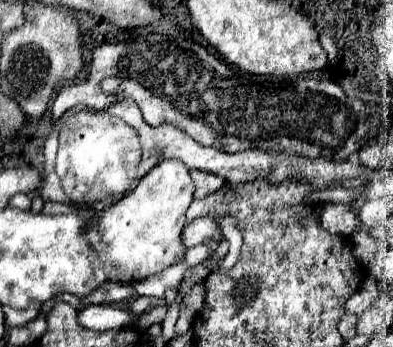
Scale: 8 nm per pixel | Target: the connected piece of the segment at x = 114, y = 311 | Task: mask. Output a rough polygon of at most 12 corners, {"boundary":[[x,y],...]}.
{"boundary":[[87,306],[79,324],[87,330],[125,328],[135,322],[115,306]]}

